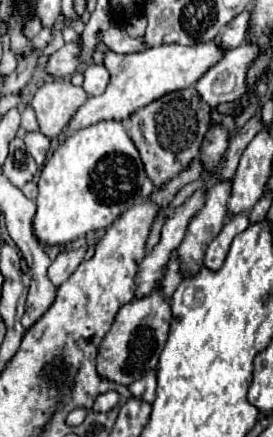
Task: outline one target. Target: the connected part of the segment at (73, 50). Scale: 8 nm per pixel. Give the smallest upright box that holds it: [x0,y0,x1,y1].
[44,42,80,78]

